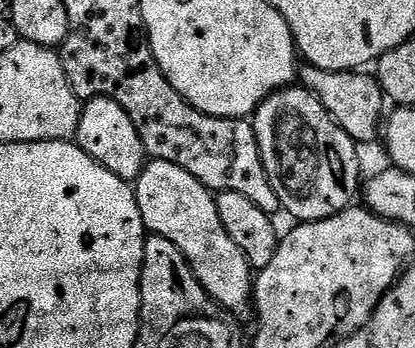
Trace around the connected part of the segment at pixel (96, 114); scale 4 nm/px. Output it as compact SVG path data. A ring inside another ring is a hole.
M92 97L83 102L74 141L86 151L86 155L102 162L107 169L114 171L114 175L129 183L140 178L140 173L149 160L138 127L134 127L130 115L126 115L126 111L122 111L122 107L109 97Z

